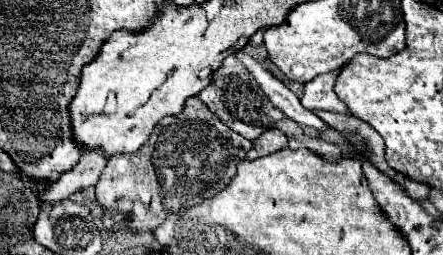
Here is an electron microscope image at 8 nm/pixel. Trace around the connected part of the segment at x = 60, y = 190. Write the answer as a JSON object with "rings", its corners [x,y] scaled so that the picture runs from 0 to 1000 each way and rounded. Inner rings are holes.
{"rings":[[[228,588],[192,596],[169,659],[160,659],[129,714],[120,714],[102,761],[88,761],[88,784],[120,800],[120,792],[138,792],[138,784],[156,776],[160,761],[169,761],[183,737],[214,729],[237,643],[242,643],[242,620],[237,620],[237,604],[228,604]]]}

